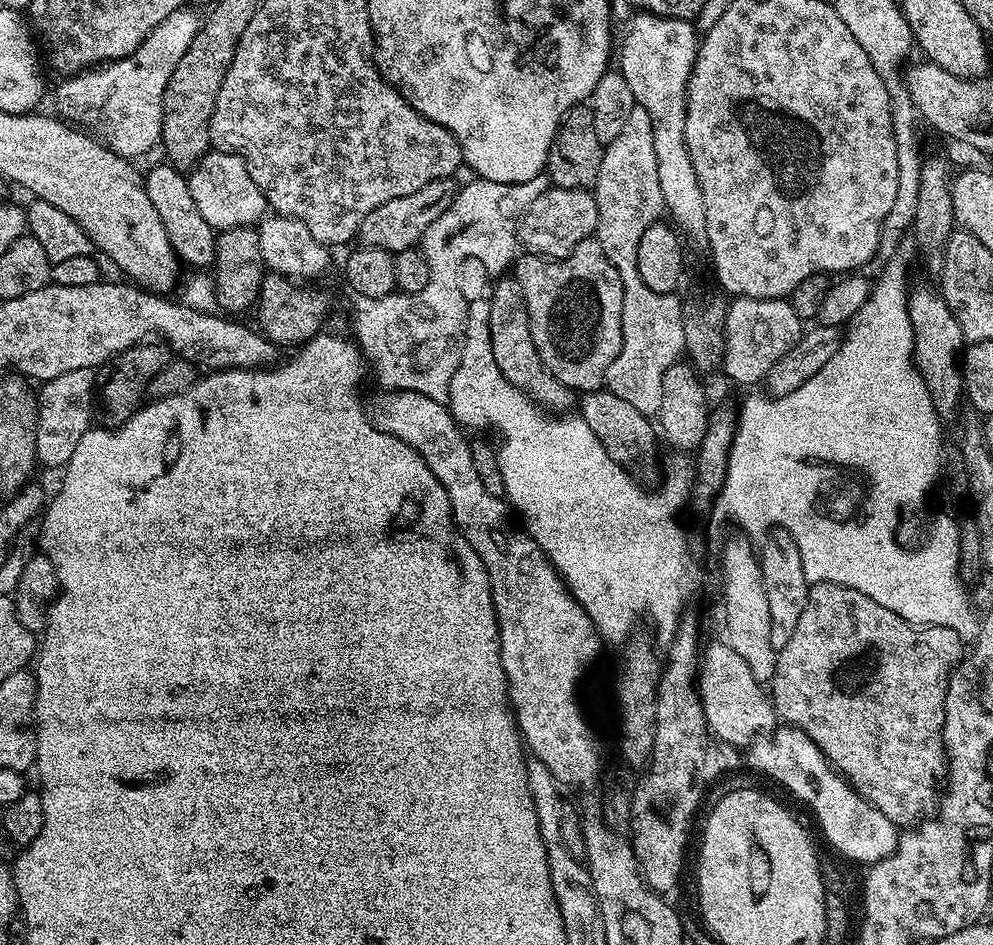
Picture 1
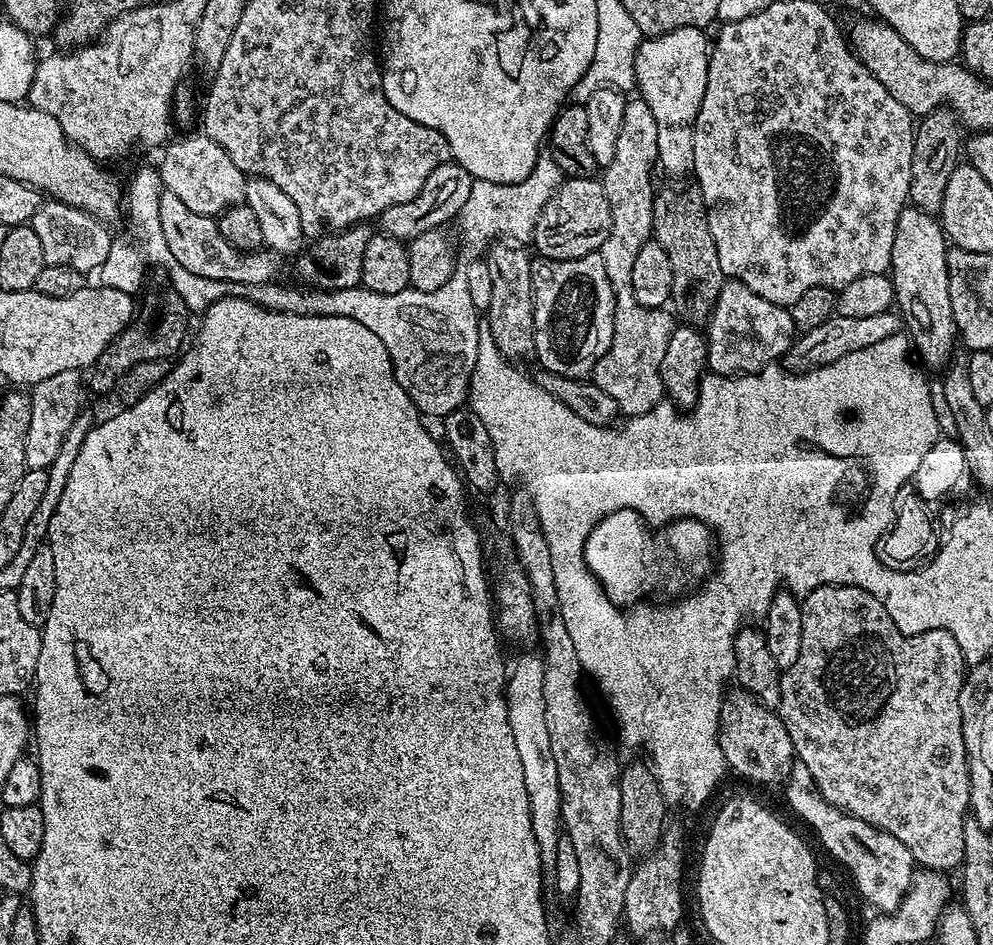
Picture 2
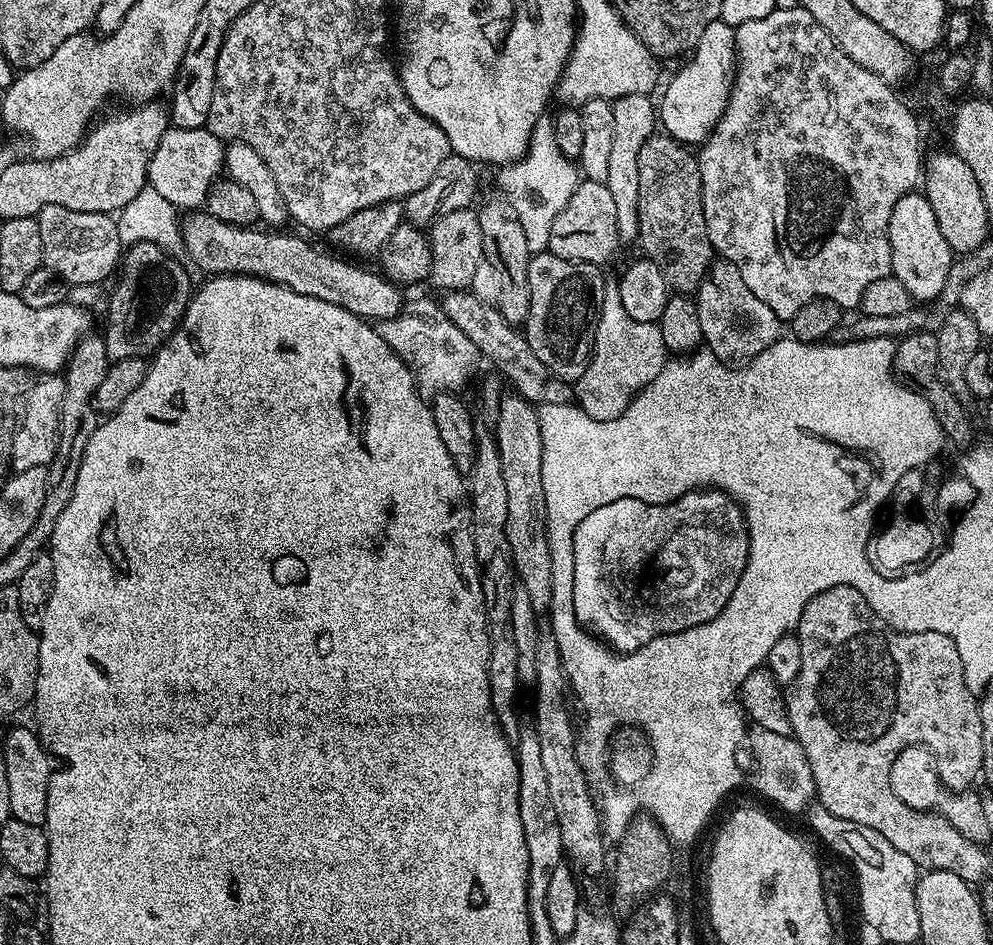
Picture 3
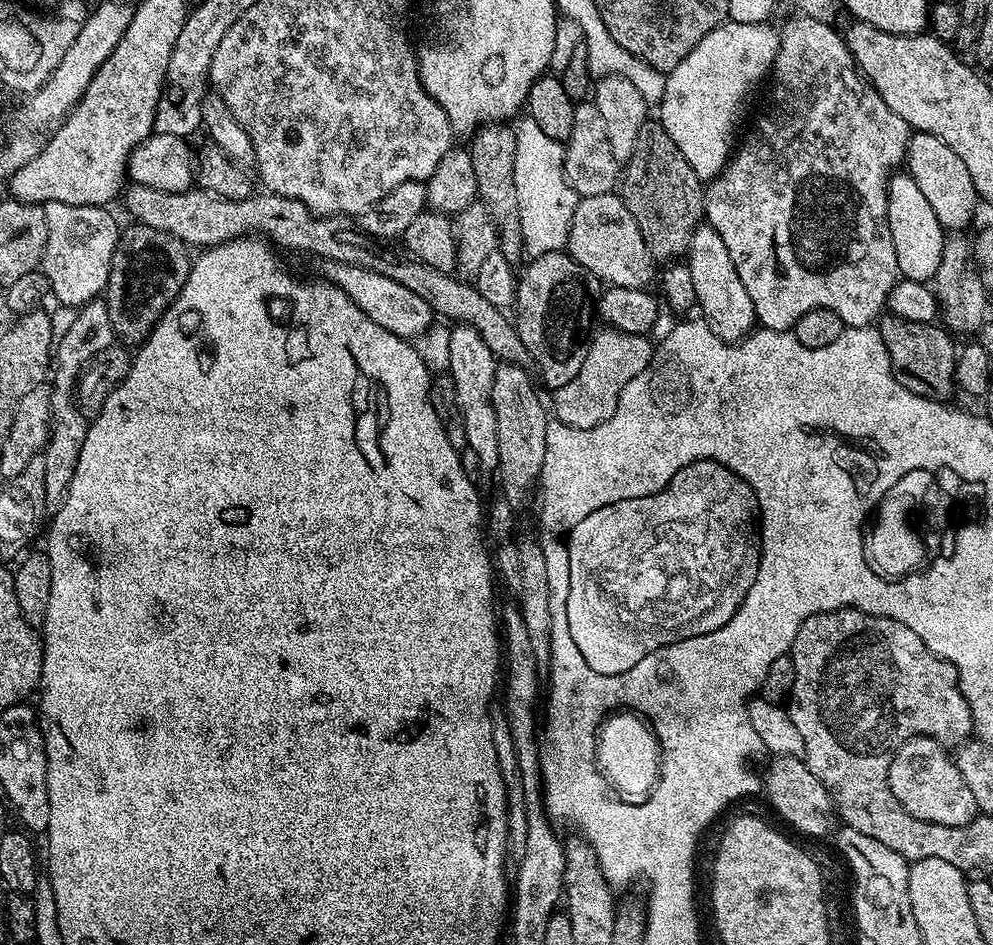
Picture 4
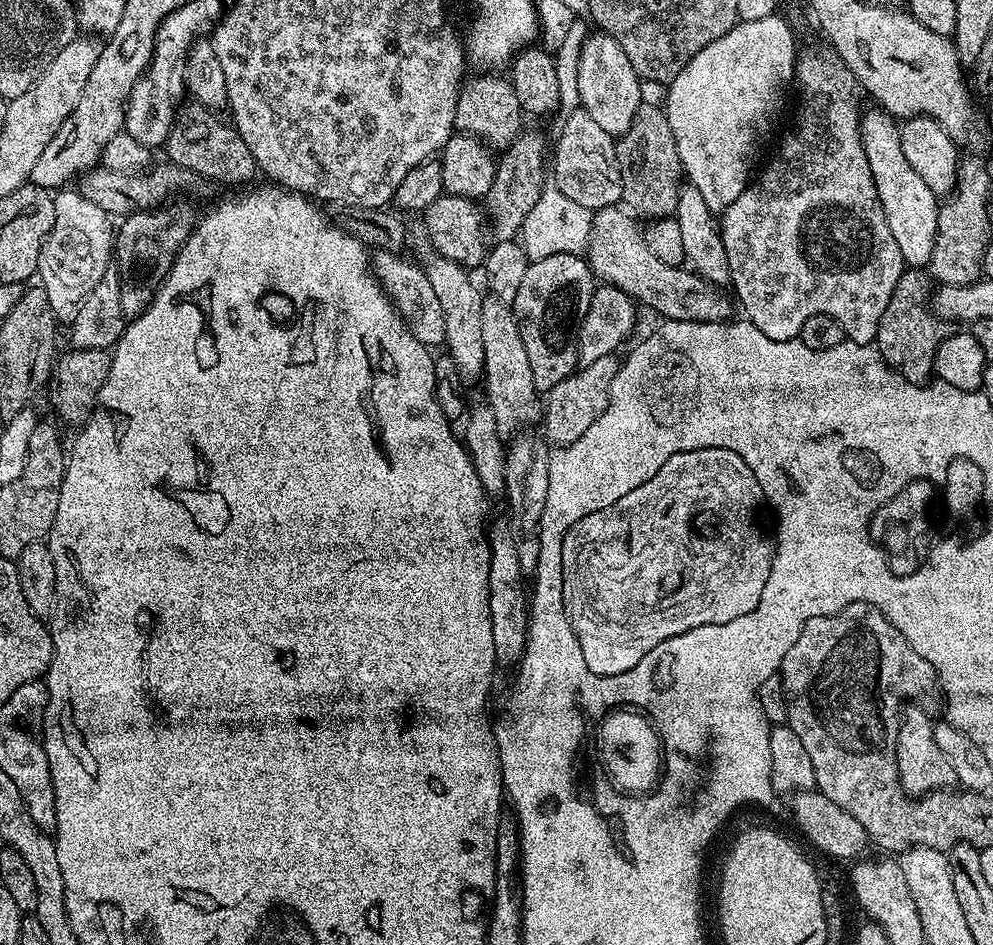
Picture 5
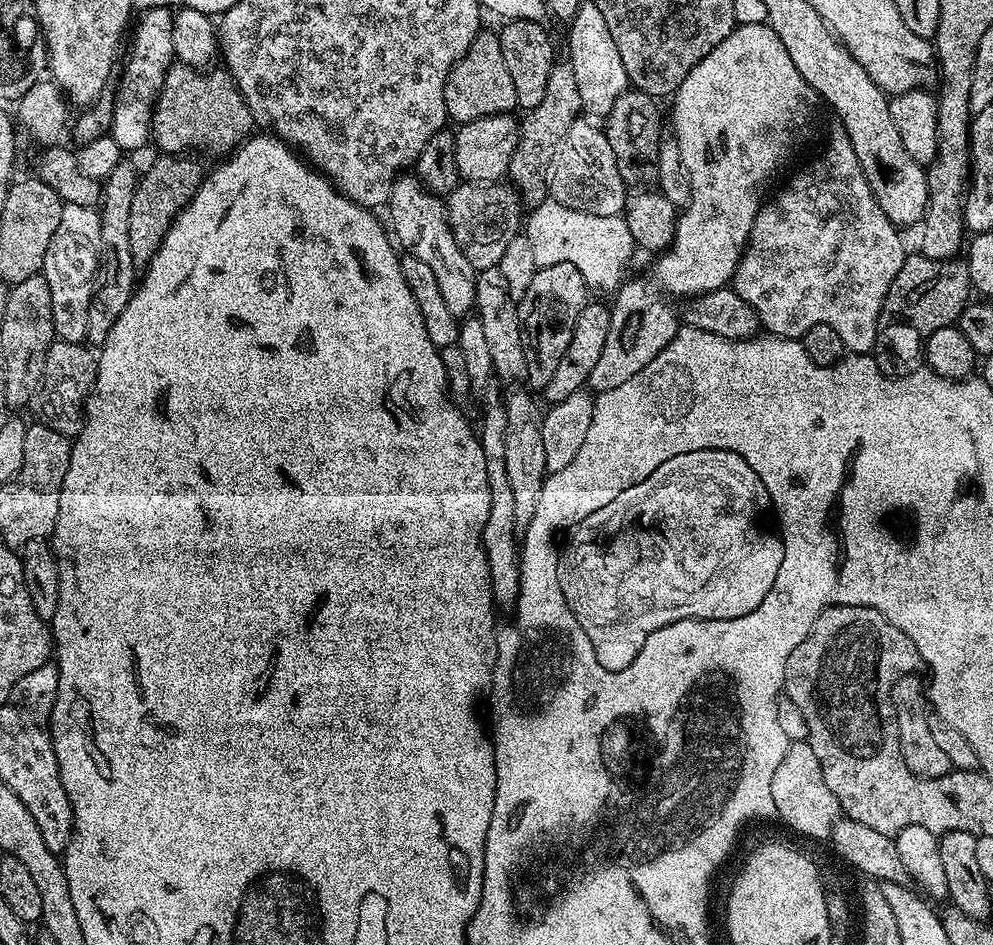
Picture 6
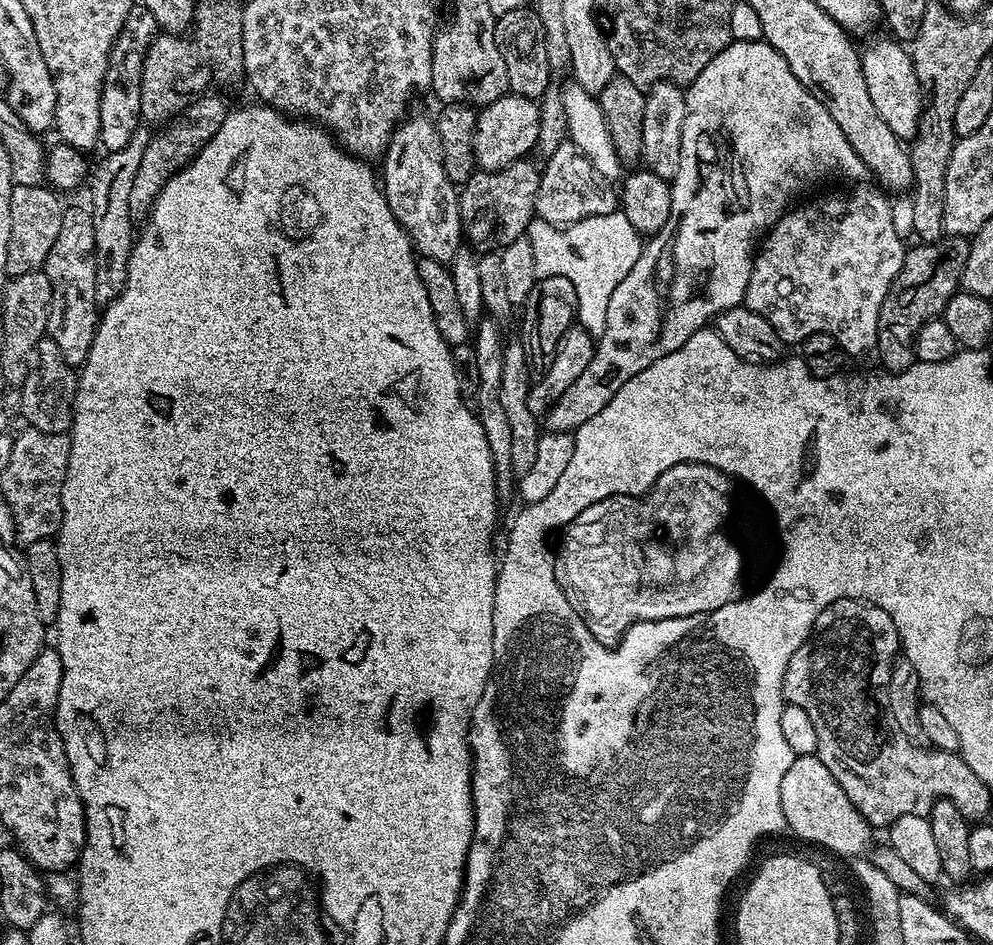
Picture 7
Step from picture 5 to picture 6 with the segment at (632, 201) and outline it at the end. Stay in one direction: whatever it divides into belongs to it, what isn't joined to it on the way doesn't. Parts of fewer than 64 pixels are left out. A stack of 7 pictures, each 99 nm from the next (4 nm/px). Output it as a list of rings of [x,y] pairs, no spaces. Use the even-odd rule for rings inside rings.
[[[630,88],[619,96],[611,107],[610,114],[604,118],[604,133],[610,143],[610,150],[614,152],[615,161],[618,162],[618,172],[622,175],[625,185],[630,188],[647,185],[644,183],[647,182],[648,176],[650,180],[656,175],[653,160],[663,133],[656,104],[657,101],[653,97]]]

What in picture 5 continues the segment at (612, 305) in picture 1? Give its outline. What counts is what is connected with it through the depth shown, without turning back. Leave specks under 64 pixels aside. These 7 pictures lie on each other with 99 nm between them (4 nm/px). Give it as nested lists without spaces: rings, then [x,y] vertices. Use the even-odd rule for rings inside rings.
[[[571,252],[570,254],[550,254],[550,258],[542,258],[529,263],[522,286],[518,289],[518,298],[510,306],[512,314],[517,320],[518,331],[522,336],[522,343],[526,346],[527,357],[530,358],[530,369],[534,378],[534,386],[540,394],[546,394],[558,382],[567,376],[573,375],[578,368],[578,334],[580,323],[590,310],[590,298],[598,287],[592,275],[592,268],[583,255]]]

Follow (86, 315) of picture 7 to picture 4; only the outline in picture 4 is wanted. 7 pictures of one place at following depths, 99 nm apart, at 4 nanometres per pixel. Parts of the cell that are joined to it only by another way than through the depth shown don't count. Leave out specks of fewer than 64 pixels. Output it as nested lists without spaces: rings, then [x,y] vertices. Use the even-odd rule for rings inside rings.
[[[50,202],[43,205],[46,214],[46,250],[42,271],[48,280],[51,295],[60,304],[71,310],[79,310],[84,304],[97,299],[108,287],[108,275],[112,269],[112,259],[116,244],[120,240],[121,225],[116,225],[114,217],[104,206],[66,206],[66,202]]]

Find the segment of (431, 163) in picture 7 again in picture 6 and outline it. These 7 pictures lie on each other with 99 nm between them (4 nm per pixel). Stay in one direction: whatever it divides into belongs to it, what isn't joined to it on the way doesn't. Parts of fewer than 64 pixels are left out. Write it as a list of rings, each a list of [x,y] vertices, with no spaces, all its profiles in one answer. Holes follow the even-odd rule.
[[[401,174],[392,183],[392,192],[386,205],[387,223],[395,243],[407,255],[418,258],[430,270],[438,281],[438,290],[450,306],[450,314],[464,318],[475,309],[475,282],[478,270],[470,266],[466,254],[458,246],[448,224],[448,210],[445,201],[434,192],[429,192],[415,174]],[[392,223],[392,228],[391,224]],[[396,235],[396,236],[395,236]],[[404,247],[404,248],[403,248]]]

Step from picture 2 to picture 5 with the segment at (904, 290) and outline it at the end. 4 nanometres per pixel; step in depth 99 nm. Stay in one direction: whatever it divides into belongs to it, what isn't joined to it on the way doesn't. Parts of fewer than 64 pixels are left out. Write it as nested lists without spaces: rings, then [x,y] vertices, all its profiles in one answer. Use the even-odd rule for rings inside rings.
[[[865,111],[861,115],[860,137],[866,150],[866,160],[870,162],[870,174],[878,190],[878,202],[882,206],[882,214],[886,214],[886,226],[890,226],[890,234],[894,234],[894,243],[898,245],[898,250],[902,250],[905,265],[923,269],[930,262],[930,254],[934,254],[940,213],[938,197],[910,167],[906,154],[902,154],[900,124],[887,112],[875,111]]]

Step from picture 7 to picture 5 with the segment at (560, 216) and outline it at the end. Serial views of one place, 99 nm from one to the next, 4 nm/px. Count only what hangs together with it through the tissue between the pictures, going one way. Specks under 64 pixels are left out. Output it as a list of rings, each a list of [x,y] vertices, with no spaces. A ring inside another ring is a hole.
[[[575,110],[564,120],[560,137],[556,140],[556,153],[550,156],[550,176],[554,186],[566,198],[578,202],[589,210],[610,208],[621,203],[622,178],[616,161],[616,140],[590,118],[583,110]]]

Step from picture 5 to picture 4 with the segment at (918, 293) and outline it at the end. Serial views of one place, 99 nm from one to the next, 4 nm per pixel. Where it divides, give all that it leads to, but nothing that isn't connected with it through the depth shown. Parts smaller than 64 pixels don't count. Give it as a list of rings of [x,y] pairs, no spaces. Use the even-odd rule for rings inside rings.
[[[891,314],[879,317],[878,327],[882,342],[886,342],[886,354],[890,354],[892,372],[906,390],[918,394],[927,400],[953,399],[952,392],[956,387],[956,357],[958,344],[953,333],[939,323],[906,322],[906,318],[898,318]]]

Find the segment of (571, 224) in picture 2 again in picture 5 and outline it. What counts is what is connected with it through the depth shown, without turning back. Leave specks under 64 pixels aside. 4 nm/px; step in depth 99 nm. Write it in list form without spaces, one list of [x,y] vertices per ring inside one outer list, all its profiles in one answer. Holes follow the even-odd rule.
[[[623,207],[595,209],[592,229],[586,249],[586,259],[592,275],[605,285],[622,290],[633,301],[645,304],[652,312],[664,316],[665,321],[712,322],[723,324],[733,319],[734,300],[727,291],[703,280],[684,266],[661,262],[646,246],[641,225]]]

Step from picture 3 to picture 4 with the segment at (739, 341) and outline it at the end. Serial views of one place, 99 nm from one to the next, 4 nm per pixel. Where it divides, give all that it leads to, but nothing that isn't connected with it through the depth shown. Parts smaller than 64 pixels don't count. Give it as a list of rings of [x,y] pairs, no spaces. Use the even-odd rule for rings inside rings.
[[[706,222],[697,225],[693,237],[690,238],[686,263],[690,278],[694,278],[698,312],[708,329],[719,340],[725,340],[728,344],[744,339],[758,324],[754,302],[750,302],[750,294],[746,294],[742,278],[738,278],[738,270],[734,270],[734,262],[730,262],[730,253],[722,243],[718,230],[714,230]]]

